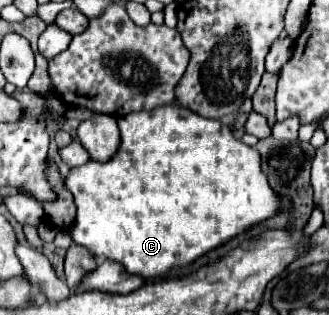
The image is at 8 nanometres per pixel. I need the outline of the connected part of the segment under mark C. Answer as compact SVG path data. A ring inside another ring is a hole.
M177 104L161 106L161 108L155 108L155 110L149 110L149 112L133 112L133 114L127 114L123 118L117 118L117 120L119 120L119 130L121 130L119 152L109 162L89 160L83 166L71 168L69 174L63 178L63 184L73 194L75 206L77 206L73 240L77 244L81 244L81 246L87 246L87 250L91 250L91 254L95 254L97 258L107 258L107 260L121 262L125 266L125 270L131 272L131 274L139 274L143 278L155 278L155 276L161 276L161 274L169 272L173 266L183 266L183 264L193 262L197 256L203 256L205 252L217 248L219 244L223 244L229 238L241 234L243 230L251 228L253 224L271 218L279 210L289 210L291 208L291 202L285 200L285 198L279 198L271 190L271 186L267 184L267 176L261 172L261 156L259 156L259 152L255 148L243 144L241 140L237 140L227 124L223 124L219 120L207 120L207 118L195 114L193 110L179 108Z

